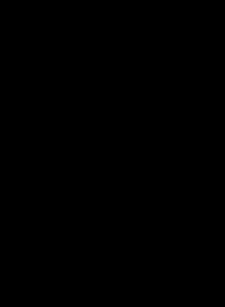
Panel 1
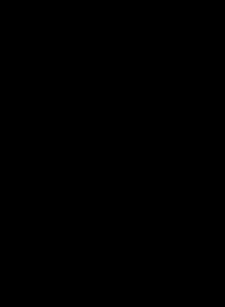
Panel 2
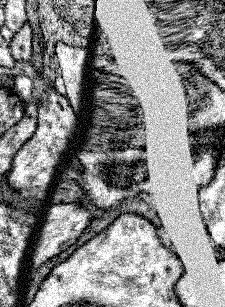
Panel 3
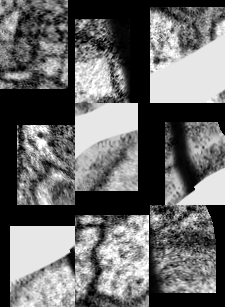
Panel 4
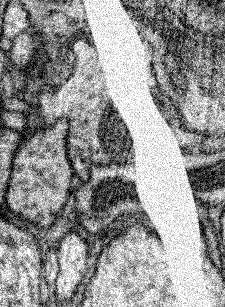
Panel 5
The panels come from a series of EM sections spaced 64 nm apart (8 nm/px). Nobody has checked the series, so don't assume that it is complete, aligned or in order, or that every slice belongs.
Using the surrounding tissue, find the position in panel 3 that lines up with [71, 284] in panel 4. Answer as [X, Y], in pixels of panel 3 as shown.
[142, 231]

